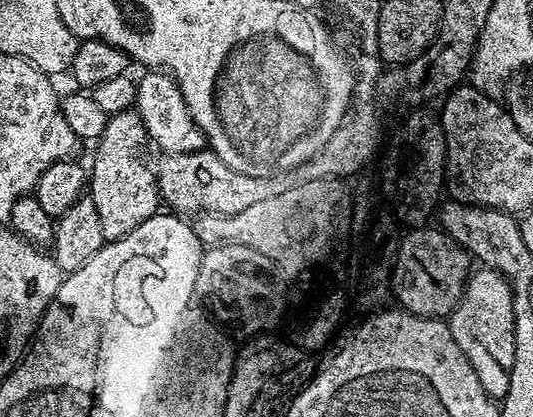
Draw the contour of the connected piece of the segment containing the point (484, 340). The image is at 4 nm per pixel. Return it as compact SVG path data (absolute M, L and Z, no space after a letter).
M478 269L470 272L459 304L449 316L453 341L465 353L481 389L487 396L499 401L507 394L513 357L515 356L515 314L513 313L511 287L498 271Z

